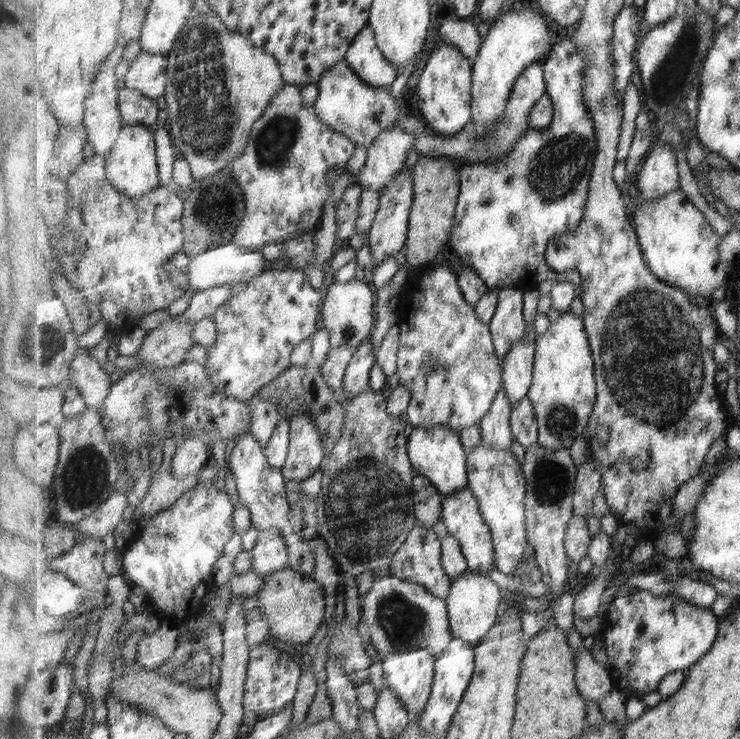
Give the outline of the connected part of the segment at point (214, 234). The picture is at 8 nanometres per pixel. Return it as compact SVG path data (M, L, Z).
M225 168L215 176L203 178L194 182L191 192L184 200L185 216L182 226L185 226L185 254L195 258L209 250L233 243L239 224L245 217L245 196L241 186L231 176L231 170Z

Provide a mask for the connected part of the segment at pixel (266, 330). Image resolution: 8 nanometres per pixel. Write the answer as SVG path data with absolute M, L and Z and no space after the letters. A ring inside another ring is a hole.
M274 266L250 280L237 294L230 297L231 300L227 300L213 317L216 323L216 341L208 348L209 358L204 365L211 383L217 385L229 397L248 402L260 389L275 381L292 366L293 351L302 342L311 339L321 328L323 292L311 286L309 278L301 269L281 270Z

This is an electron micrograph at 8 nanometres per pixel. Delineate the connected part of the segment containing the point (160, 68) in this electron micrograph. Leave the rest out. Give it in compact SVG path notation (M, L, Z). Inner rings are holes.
M141 53L131 62L124 80L125 86L138 90L147 98L161 98L167 90L169 59L165 54Z

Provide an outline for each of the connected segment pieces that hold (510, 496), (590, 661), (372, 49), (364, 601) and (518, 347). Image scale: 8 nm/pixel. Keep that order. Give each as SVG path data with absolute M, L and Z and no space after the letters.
M481 444L468 451L468 487L480 502L481 514L492 530L496 568L511 574L519 568L529 546L526 494L528 482L522 464L510 451L495 451Z
M585 641L585 645L581 647L580 652L574 652L577 665L576 684L580 694L587 701L592 700L598 703L615 688L615 684L611 679L609 670L603 669L601 664L595 662L595 658L591 654L590 643Z
M369 25L357 35L347 52L346 61L369 86L375 88L391 86L401 73L384 57L377 44L375 31Z
M384 573L361 600L361 614L371 629L372 645L383 658L409 649L427 649L438 658L454 639L448 602L431 594L425 586Z
M532 328L528 336L518 342L502 361L503 385L512 409L528 396L534 381L537 334Z

